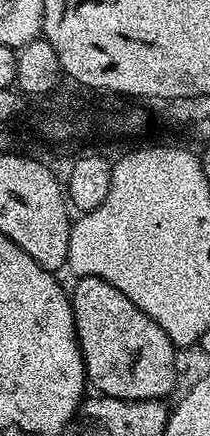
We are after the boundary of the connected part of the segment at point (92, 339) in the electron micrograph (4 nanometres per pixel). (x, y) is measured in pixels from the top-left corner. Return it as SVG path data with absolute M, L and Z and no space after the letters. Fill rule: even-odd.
M84 276L77 283L69 298L89 387L95 393L121 400L166 398L178 380L179 356L168 334L99 276Z

